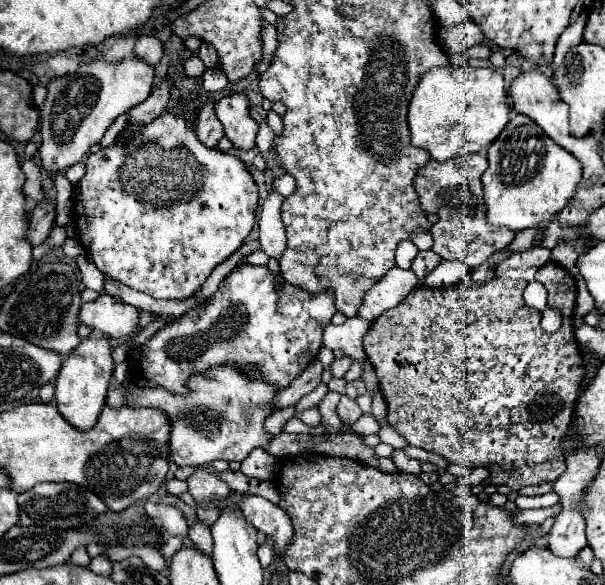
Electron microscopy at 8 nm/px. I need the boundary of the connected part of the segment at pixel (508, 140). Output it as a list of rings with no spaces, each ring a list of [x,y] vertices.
[[[512,111],[504,131],[488,147],[488,163],[490,167],[482,175],[488,223],[512,231],[534,227],[562,211],[582,177],[582,163],[554,143],[528,115],[516,111]]]

